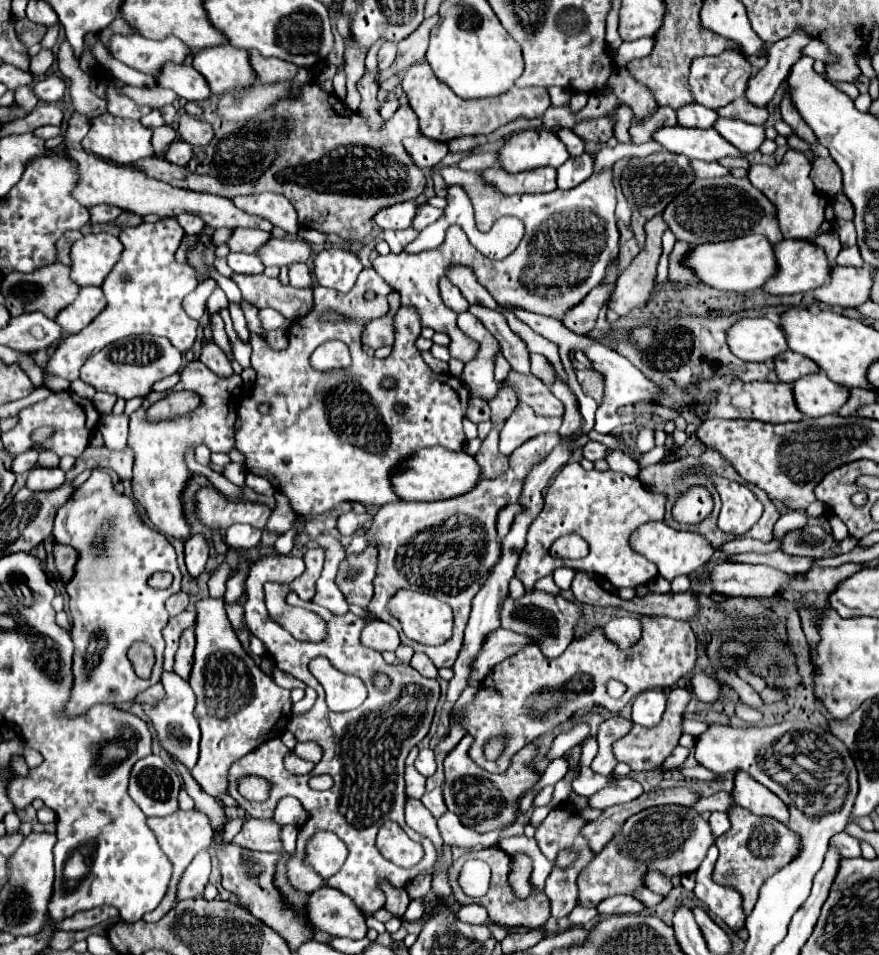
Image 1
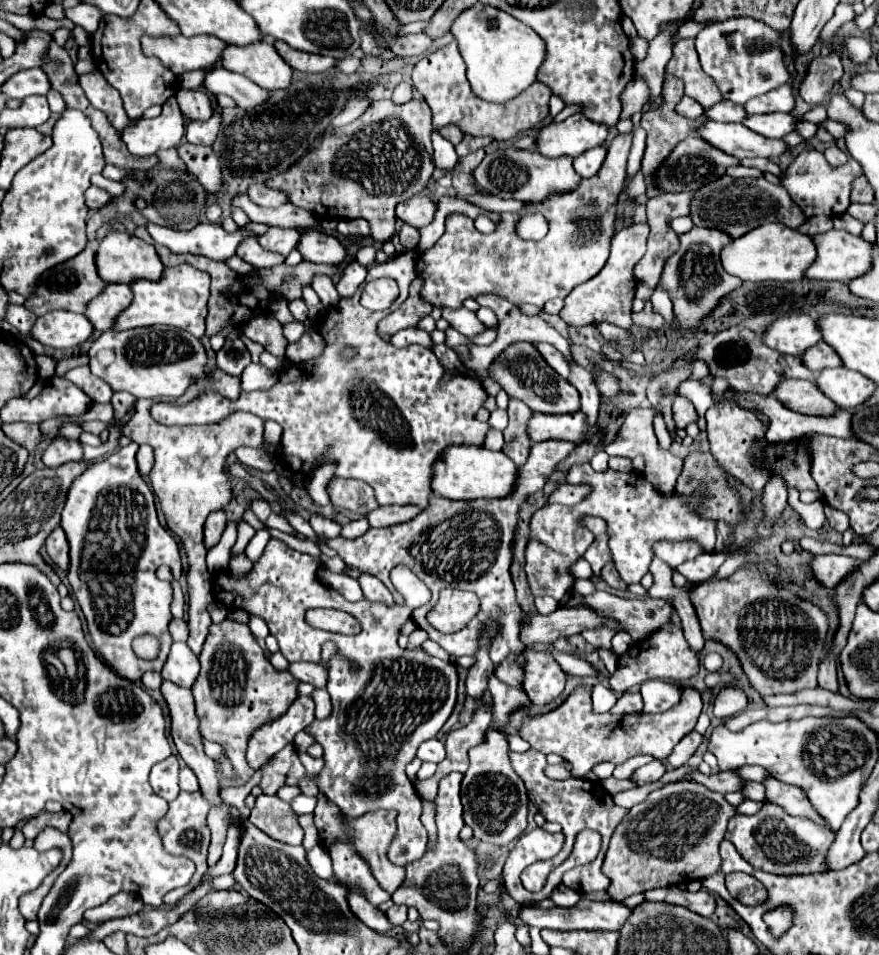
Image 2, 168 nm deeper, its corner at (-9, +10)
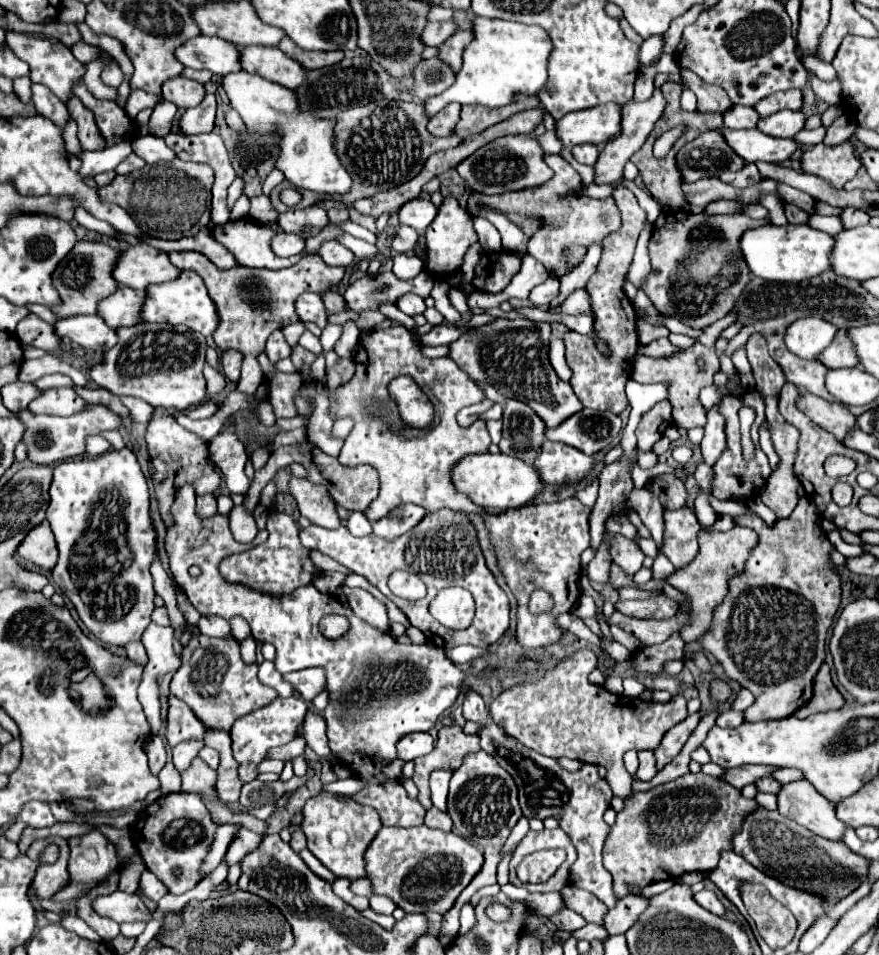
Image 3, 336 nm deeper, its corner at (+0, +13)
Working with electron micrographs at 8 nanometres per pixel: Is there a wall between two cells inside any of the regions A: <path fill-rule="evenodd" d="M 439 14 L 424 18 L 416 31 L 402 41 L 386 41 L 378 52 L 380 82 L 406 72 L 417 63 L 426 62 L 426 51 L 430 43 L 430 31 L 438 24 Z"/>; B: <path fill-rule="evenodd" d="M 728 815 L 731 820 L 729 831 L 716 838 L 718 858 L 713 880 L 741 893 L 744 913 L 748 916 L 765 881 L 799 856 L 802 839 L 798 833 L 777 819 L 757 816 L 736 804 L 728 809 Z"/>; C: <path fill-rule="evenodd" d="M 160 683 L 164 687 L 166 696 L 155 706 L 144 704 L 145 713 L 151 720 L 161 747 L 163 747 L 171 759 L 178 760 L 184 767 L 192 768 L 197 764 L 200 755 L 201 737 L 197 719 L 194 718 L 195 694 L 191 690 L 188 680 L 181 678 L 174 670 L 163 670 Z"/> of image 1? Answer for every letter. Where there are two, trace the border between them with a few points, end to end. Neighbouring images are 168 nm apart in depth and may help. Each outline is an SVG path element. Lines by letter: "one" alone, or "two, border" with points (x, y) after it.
A: two, border (396, 43), (397, 52), (394, 61), (387, 69), (380, 72)
B: one
C: one

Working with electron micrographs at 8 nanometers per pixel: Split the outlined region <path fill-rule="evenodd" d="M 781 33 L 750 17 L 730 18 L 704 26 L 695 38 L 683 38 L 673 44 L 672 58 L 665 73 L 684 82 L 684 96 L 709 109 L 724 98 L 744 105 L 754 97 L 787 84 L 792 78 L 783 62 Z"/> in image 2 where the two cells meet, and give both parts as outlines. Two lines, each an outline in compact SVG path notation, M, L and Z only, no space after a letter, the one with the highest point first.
M750 17L714 22L704 26L695 36L695 48L703 72L713 79L724 100L739 105L777 89L792 79L782 60L780 45L780 32Z
M683 38L673 44L672 58L665 73L679 77L684 82L684 96L696 100L704 109L723 99L716 83L700 66L695 38Z

